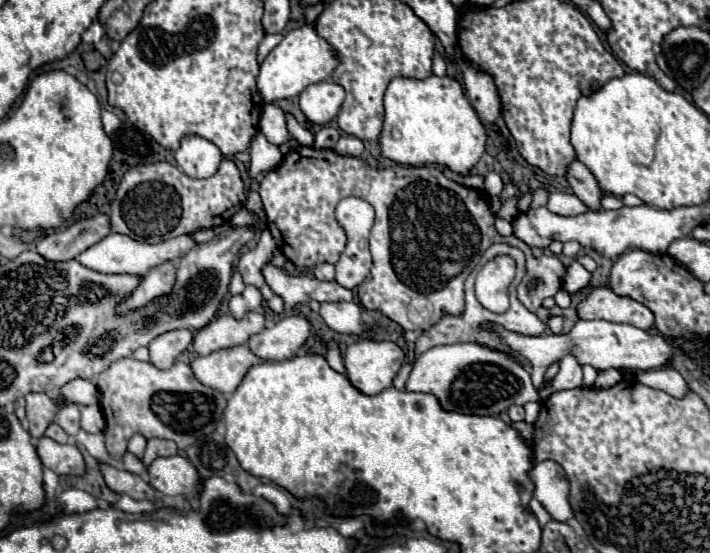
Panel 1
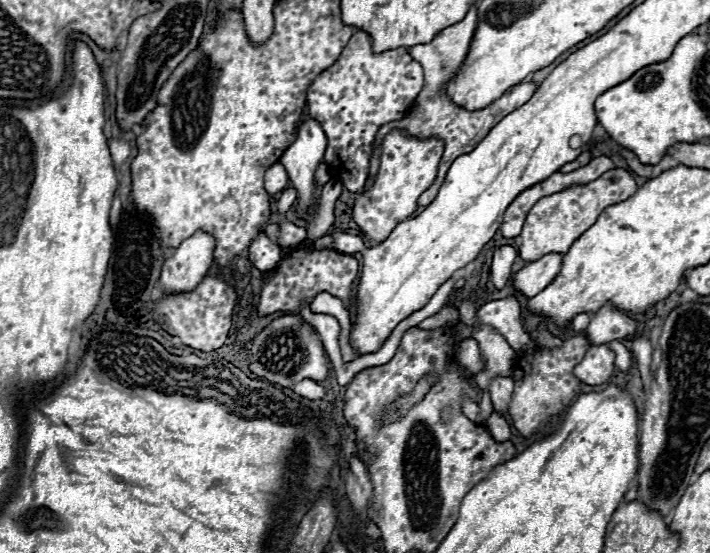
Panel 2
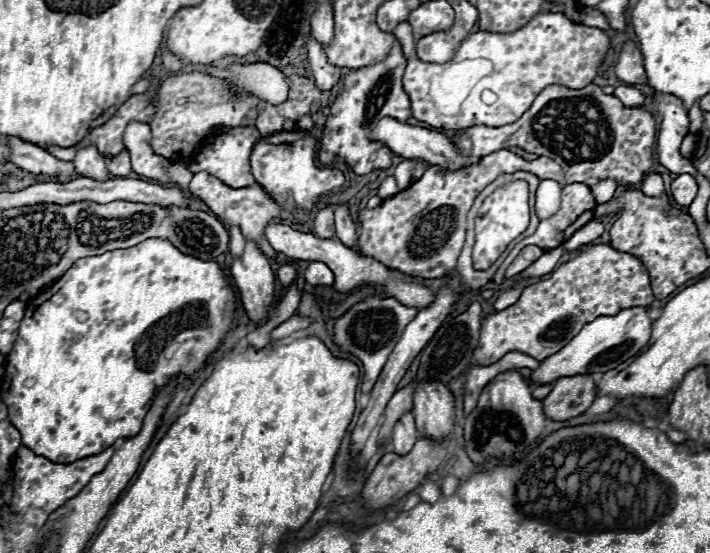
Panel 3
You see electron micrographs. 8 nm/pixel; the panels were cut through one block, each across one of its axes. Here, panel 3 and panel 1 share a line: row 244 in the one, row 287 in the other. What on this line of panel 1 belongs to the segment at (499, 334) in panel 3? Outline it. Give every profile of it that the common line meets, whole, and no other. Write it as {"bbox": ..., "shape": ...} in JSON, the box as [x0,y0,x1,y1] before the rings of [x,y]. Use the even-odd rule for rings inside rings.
{"bbox":[576,286,654,330],"shape":[[[598,286],[592,288],[576,306],[578,316],[582,320],[608,320],[608,322],[620,322],[630,324],[640,330],[650,330],[654,326],[654,314],[640,302],[618,296],[610,286]]]}

